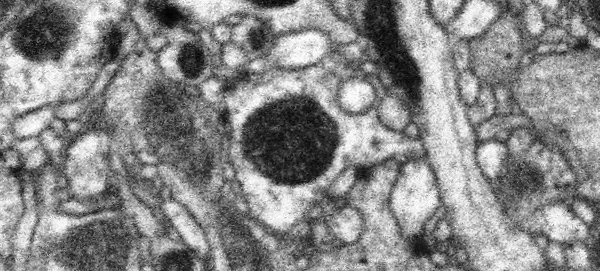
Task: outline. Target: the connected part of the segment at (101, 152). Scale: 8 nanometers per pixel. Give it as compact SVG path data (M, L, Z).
M90 125L81 135L77 135L75 141L67 145L67 156L63 158L63 175L68 179L65 190L71 198L92 202L96 195L106 194L111 190L107 181L107 174L111 168L109 161L105 159L110 151L110 135L111 133Z

